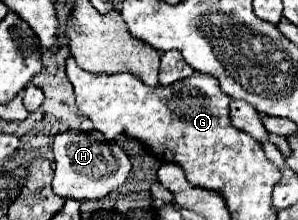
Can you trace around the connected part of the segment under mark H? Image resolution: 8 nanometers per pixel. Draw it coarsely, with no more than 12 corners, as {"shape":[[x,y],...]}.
{"shape":[[101,132],[55,136],[53,192],[99,200],[129,176]]}

